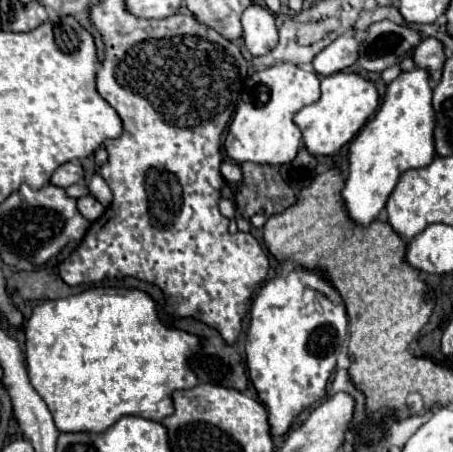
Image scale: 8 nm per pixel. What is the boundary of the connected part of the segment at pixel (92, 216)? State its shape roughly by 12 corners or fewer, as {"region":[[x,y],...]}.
{"region":[[93,196],[77,200],[79,212],[95,220],[105,212]]}

